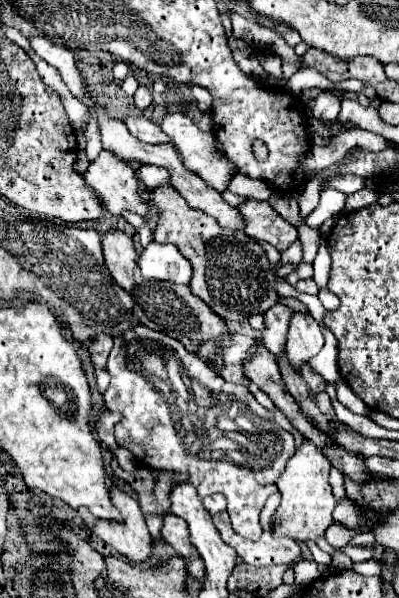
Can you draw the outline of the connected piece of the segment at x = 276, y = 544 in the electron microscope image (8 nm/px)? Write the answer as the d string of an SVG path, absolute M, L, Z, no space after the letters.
M273 494L267 500L267 504L263 506L261 516L259 516L263 534L261 534L261 538L257 542L245 540L239 534L235 534L233 528L231 528L227 512L221 512L221 514L213 516L213 524L219 530L221 538L231 548L235 548L235 552L239 554L239 558L245 564L251 564L251 566L275 566L275 564L291 564L291 562L295 562L299 558L301 550L299 550L299 544L295 540L273 538L271 536L271 520L273 512L279 506L279 502L281 502L281 496Z

